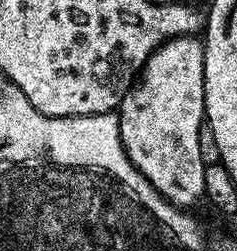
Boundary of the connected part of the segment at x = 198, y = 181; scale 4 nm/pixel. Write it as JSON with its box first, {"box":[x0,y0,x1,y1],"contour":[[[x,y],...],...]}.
{"box":[117,35,205,209],"contour":[[[183,35],[179,39],[170,39],[169,42],[163,43],[156,51],[151,54],[149,61],[143,66],[142,71],[137,76],[137,81],[132,83],[127,91],[127,96],[119,102],[117,114],[119,117],[119,136],[123,142],[123,148],[127,154],[127,160],[135,166],[139,172],[147,178],[149,185],[167,202],[180,209],[191,209],[198,199],[204,198],[203,190],[205,189],[205,164],[201,161],[201,144],[197,142],[201,125],[205,122],[203,110],[205,109],[205,57],[203,56],[203,43],[198,38],[190,35]]]}

